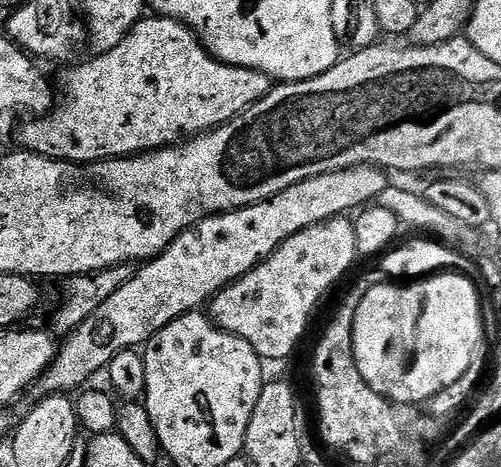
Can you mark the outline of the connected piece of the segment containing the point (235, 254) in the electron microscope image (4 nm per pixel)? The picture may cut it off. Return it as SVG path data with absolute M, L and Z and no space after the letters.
M358 164L345 170L326 172L320 176L305 178L267 200L244 208L234 208L232 212L205 216L191 227L184 228L160 256L146 261L135 271L133 278L129 278L129 282L121 286L121 290L113 290L113 294L109 294L109 298L105 298L105 302L101 302L101 306L97 306L97 310L93 310L93 314L89 314L89 318L85 318L85 322L81 322L81 326L62 341L54 363L37 381L40 393L71 394L74 393L74 388L82 389L86 380L93 379L98 372L100 375L106 369L117 352L124 352L127 348L142 349L147 339L169 326L169 322L184 316L186 312L202 309L216 292L222 292L228 284L234 284L247 272L252 272L259 264L268 260L290 236L296 236L298 232L303 232L315 224L324 224L327 220L354 213L378 201L380 194L389 187L387 176L384 169L376 168L373 164Z

